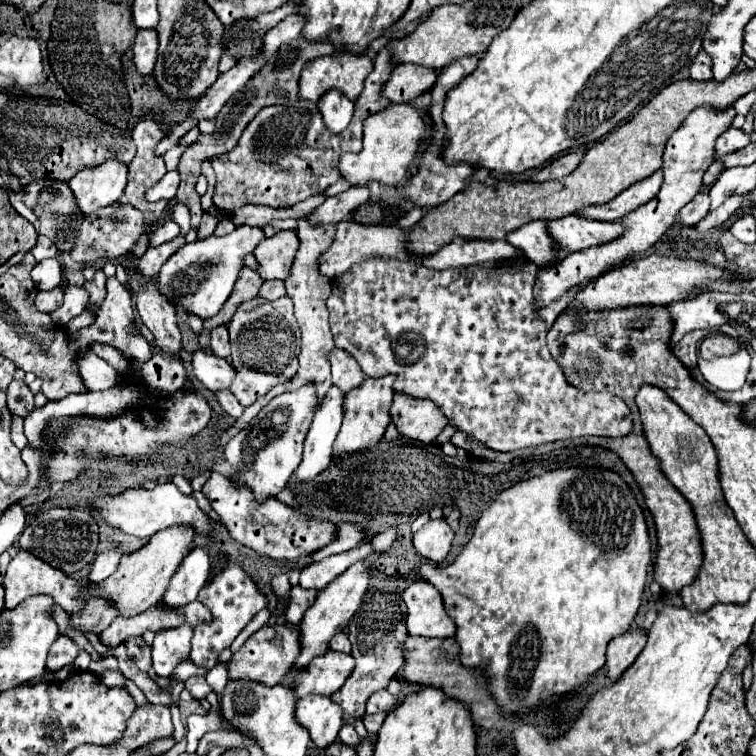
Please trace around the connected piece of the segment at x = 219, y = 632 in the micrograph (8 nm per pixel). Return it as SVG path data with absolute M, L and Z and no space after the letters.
M229 559L225 569L219 571L217 575L213 575L205 587L199 591L197 597L209 611L211 611L211 621L203 621L195 627L195 635L193 635L193 649L189 659L193 663L197 663L197 667L203 667L207 671L211 671L217 663L219 663L219 655L223 649L227 649L235 637L247 627L247 623L251 623L251 619L261 611L269 607L269 599L267 595L257 587L255 579L243 569L241 563Z

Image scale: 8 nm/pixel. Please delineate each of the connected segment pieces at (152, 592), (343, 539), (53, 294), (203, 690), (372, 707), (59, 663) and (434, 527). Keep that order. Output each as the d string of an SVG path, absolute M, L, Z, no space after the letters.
M177 525L177 527L167 527L167 529L159 531L141 549L125 553L121 557L119 569L103 583L93 585L89 589L89 597L93 597L93 595L109 597L111 601L117 603L119 613L127 615L127 617L149 609L151 605L157 603L157 599L161 599L161 595L169 587L171 577L179 569L181 561L193 549L193 539L195 539L195 529L191 525L185 525L185 527Z
M344 523L339 528L336 539L323 549L315 552L312 559L306 565L354 548L363 538L368 538L367 529L363 529L363 527L359 527L359 525L354 523Z
M55 287L51 291L39 291L37 297L35 297L35 305L37 305L39 311L51 313L51 311L55 311L55 309L61 307L63 295L65 295L65 291L61 287Z
M197 679L191 687L189 687L189 681L185 681L185 685L187 685L187 689L191 691L191 695L195 697L195 699L203 699L203 697L207 697L213 689L209 687L209 683L205 683L203 679Z
M379 689L375 691L369 699L367 699L367 709L365 713L377 713L377 711L391 711L395 705L395 697L387 691L387 689Z
M61 635L61 637L53 643L53 647L49 649L47 669L57 671L57 669L61 669L61 667L65 667L65 665L71 665L71 663L75 661L77 653L79 653L77 643L75 643L71 637Z
M445 517L439 519L429 519L413 537L415 551L427 559L433 561L443 561L449 553L451 541L453 541L453 529L445 521Z

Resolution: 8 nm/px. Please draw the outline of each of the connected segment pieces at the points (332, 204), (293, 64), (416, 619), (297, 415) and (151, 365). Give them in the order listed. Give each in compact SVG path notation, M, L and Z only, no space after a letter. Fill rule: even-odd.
M351 187L335 197L329 197L323 205L319 205L309 219L313 223L339 223L347 217L347 213L355 211L359 205L367 203L371 197L369 187Z
M297 39L297 43L289 43L289 47L281 47L283 49L283 55L277 53L273 55L273 59L269 59L269 63L253 77L253 83L249 83L249 87L243 87L241 93L233 95L233 99L229 99L229 103L221 109L221 113L217 115L215 119L215 135L209 137L209 135L199 135L199 139L187 147L187 151L183 153L181 157L181 163L179 163L179 171L181 171L181 185L179 185L179 191L177 191L177 201L185 203L191 211L191 225L193 227L199 227L199 221L203 217L203 209L201 209L201 197L195 193L195 181L201 173L201 161L203 159L209 159L213 155L219 155L219 153L227 153L231 151L243 129L247 127L247 123L263 109L263 107L269 107L269 105L281 105L281 103L293 103L299 99L299 73L303 69L303 65L319 55L327 55L327 53L336 53L335 47L327 41L327 43L309 43L307 39Z
M409 581L403 591L407 605L407 631L409 635L421 637L451 637L457 627L455 621L447 615L443 597L435 585L429 581Z
M305 383L297 391L271 399L271 403L263 407L259 415L225 445L225 459L235 469L235 475L231 475L233 481L249 485L253 493L257 493L257 499L275 497L301 463L305 435L311 427L317 405L315 383Z
M153 355L145 365L141 365L141 379L147 387L161 391L161 393L173 393L185 383L185 367L179 355Z

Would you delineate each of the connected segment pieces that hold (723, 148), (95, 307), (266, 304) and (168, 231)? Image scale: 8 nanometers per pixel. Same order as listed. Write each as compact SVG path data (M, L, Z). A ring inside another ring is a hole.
M729 127L727 131L723 131L717 141L715 141L715 151L719 155L727 155L731 151L739 151L743 147L747 147L751 141L749 141L749 135L743 133L741 129L735 129L735 127Z
M97 269L95 279L93 281L87 281L83 285L83 289L89 293L89 303L87 303L85 311L97 315L97 311L99 311L103 299L105 299L105 273L103 273L103 269Z
M255 297L251 301L245 301L237 307L237 313L227 327L231 335L231 359L237 367L237 379L229 389L243 407L255 403L277 383L297 373L301 333L289 297L281 297L277 301Z
M167 219L167 221L163 221L157 229L153 229L153 235L149 237L149 245L151 245L151 247L153 247L153 245L161 245L161 243L177 237L179 233L181 233L181 227L179 227L175 221Z

